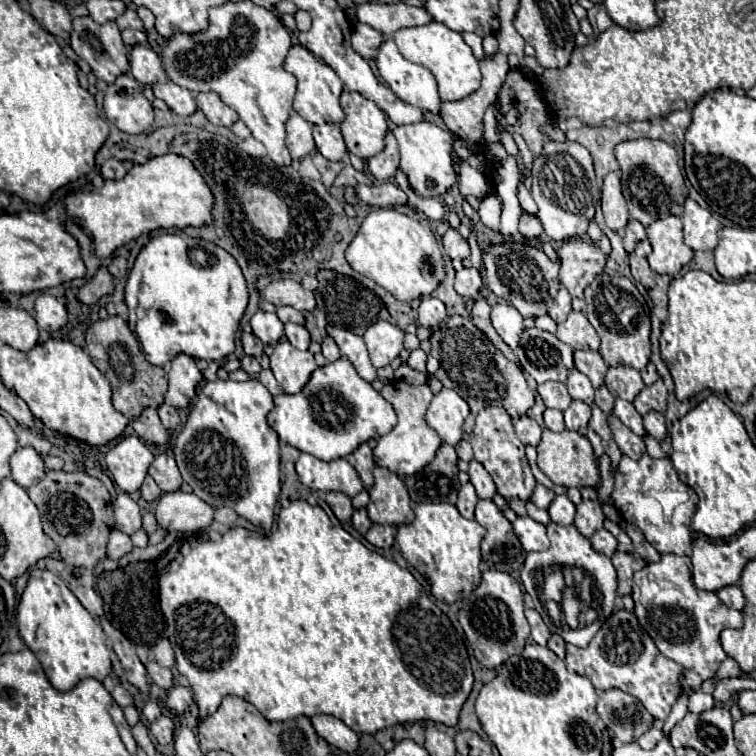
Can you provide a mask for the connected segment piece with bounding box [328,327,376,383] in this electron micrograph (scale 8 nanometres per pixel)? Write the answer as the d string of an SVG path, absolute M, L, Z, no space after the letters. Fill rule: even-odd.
M328 327L328 333L336 341L336 345L340 347L340 353L346 355L348 361L354 365L356 373L364 381L372 383L376 379L376 369L370 363L370 357L368 357L368 351L366 351L362 337L354 335L352 331L342 329L342 327Z

